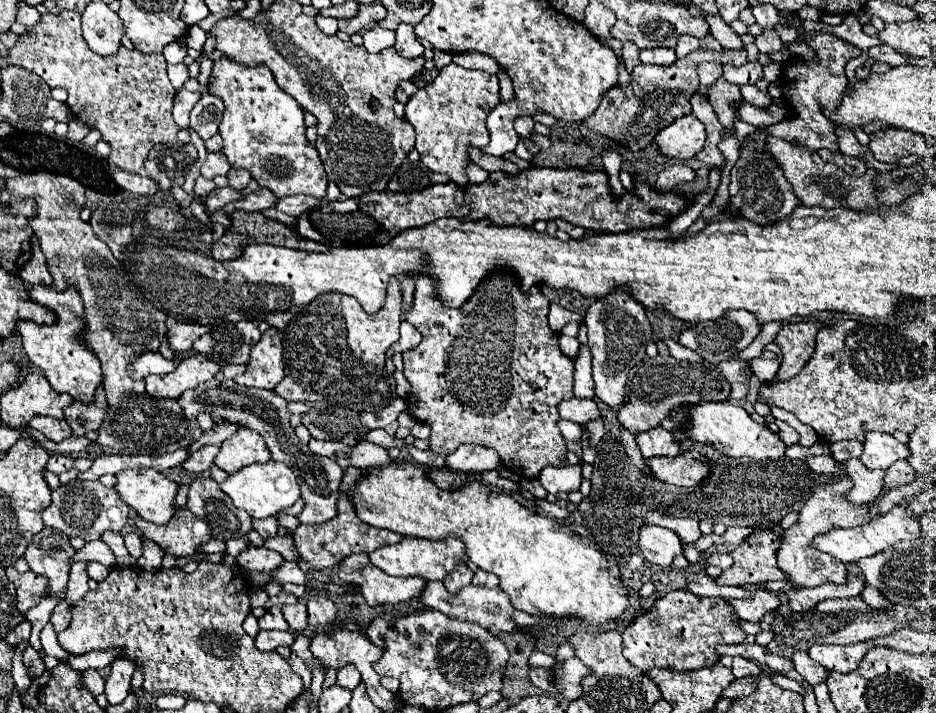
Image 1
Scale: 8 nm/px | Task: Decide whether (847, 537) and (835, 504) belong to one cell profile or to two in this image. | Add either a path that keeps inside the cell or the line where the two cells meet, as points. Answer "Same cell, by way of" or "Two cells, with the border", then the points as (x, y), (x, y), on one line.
Two cells, with the border (846, 565), (841, 560), (836, 560), (833, 556), (816, 548), (813, 545), (815, 537), (828, 532), (833, 527), (865, 526), (881, 518), (883, 513)

